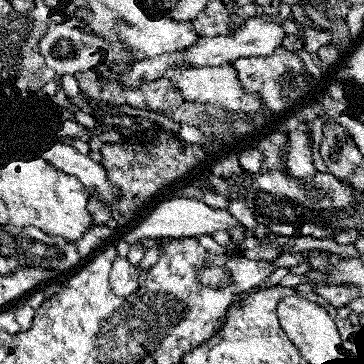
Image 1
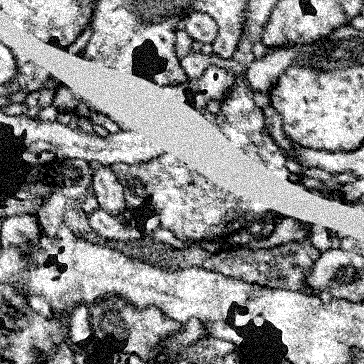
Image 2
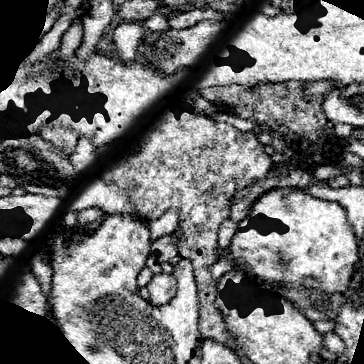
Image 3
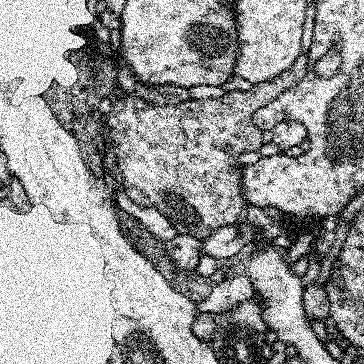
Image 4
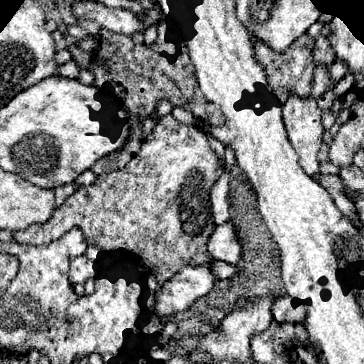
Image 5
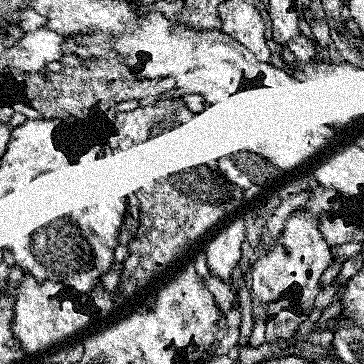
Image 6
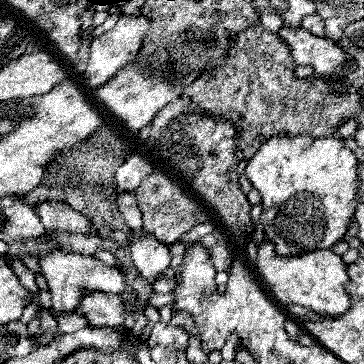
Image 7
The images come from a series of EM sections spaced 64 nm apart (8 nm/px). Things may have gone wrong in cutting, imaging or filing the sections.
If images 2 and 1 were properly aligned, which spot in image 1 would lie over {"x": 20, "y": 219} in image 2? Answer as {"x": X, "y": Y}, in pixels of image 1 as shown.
{"x": 338, "y": 174}

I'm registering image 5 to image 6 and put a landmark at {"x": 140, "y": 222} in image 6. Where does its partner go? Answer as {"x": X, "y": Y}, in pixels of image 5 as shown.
{"x": 120, "y": 167}

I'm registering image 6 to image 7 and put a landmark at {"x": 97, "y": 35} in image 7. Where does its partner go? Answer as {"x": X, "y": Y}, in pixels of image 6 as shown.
{"x": 255, "y": 9}

